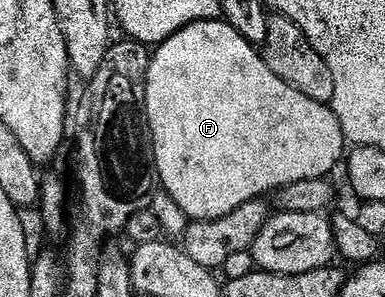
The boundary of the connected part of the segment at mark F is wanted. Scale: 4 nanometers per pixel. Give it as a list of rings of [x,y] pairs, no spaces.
[[[211,20],[209,22],[193,22],[185,26],[180,32],[176,32],[166,42],[158,43],[153,51],[154,59],[150,67],[145,67],[144,77],[146,80],[146,119],[150,121],[150,138],[154,142],[152,151],[152,162],[155,162],[156,173],[161,189],[173,198],[186,213],[190,220],[195,223],[212,222],[218,218],[226,217],[242,204],[254,199],[261,199],[269,190],[281,191],[293,182],[312,181],[314,179],[325,179],[334,170],[338,161],[343,161],[348,150],[346,135],[340,120],[334,115],[333,109],[325,102],[317,102],[304,92],[296,92],[292,84],[280,80],[272,68],[268,68],[265,57],[260,53],[255,43],[244,40],[236,28],[232,28],[225,20]]]

